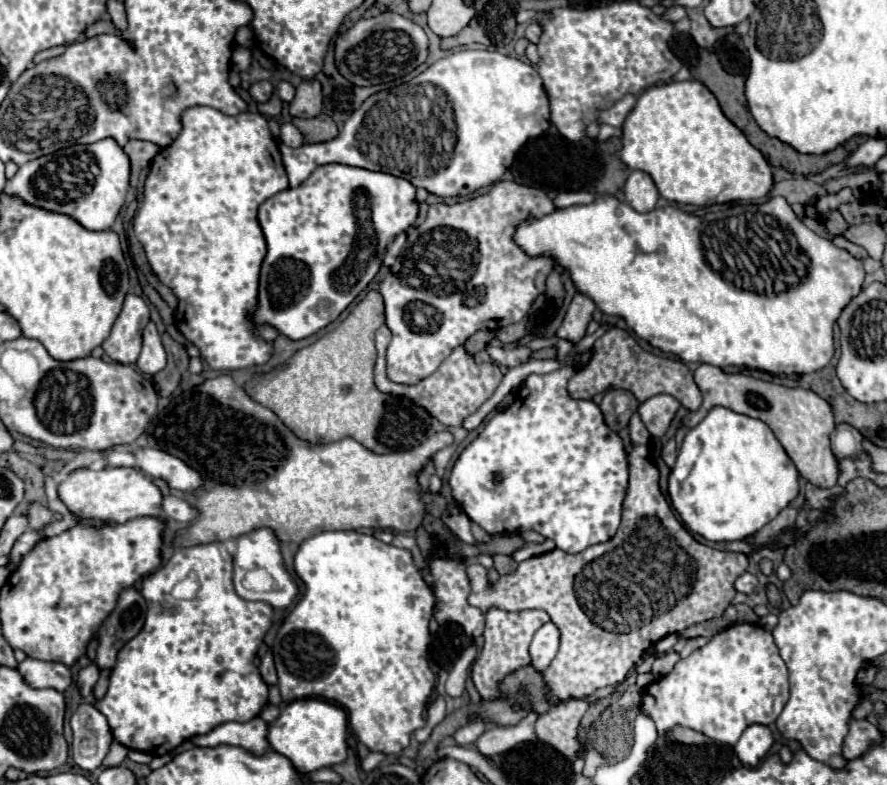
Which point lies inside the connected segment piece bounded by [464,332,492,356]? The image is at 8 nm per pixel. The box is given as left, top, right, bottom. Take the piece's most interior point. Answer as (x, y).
(478, 342)

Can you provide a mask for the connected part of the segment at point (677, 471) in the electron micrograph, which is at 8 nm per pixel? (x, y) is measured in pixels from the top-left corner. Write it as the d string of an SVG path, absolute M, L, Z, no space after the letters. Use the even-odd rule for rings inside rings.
M716 406L684 436L684 442L678 450L678 460L668 478L668 494L672 506L690 532L700 534L710 542L744 540L774 520L778 512L798 496L798 470L762 420Z

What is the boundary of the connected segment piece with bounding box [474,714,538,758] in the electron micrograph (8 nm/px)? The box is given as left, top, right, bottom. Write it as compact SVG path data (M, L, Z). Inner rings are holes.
M530 714L520 724L516 724L514 728L490 726L484 734L480 734L480 738L474 742L474 746L484 758L504 754L504 752L512 750L516 744L534 738L534 722L536 722L536 718L538 718L536 714Z

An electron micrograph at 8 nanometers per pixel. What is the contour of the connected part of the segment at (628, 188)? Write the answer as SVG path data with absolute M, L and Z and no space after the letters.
M634 170L624 184L624 196L634 210L650 212L658 202L658 188L646 172Z

